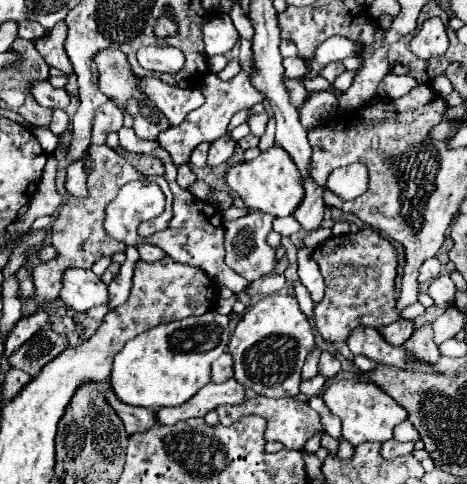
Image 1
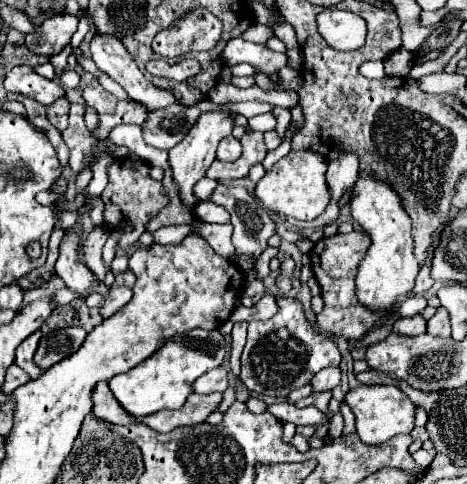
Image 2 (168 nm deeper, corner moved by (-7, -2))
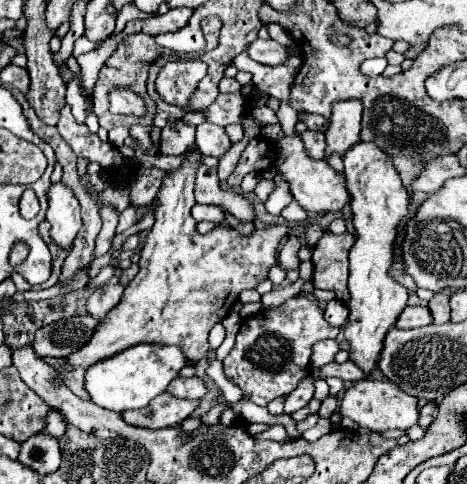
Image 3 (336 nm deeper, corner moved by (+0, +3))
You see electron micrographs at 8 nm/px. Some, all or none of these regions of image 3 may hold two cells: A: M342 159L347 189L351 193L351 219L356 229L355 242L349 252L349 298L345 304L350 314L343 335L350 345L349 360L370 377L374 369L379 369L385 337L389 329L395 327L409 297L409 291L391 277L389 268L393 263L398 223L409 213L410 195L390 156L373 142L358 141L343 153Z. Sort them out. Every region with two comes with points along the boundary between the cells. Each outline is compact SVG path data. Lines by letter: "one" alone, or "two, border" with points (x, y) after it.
A: one

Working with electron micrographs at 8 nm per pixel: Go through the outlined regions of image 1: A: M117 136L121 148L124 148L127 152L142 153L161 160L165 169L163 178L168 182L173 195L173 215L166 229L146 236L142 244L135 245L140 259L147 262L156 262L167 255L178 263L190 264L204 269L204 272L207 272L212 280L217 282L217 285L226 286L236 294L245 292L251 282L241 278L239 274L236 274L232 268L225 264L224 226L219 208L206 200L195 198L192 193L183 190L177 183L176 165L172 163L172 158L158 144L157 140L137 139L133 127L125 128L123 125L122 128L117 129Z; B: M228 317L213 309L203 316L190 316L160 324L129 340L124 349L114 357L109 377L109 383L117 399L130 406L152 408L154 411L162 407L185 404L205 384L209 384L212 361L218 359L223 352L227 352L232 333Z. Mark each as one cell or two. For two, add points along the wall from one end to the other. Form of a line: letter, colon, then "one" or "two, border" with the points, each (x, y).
A: two, border (143, 242), (157, 245), (166, 254)
B: one

